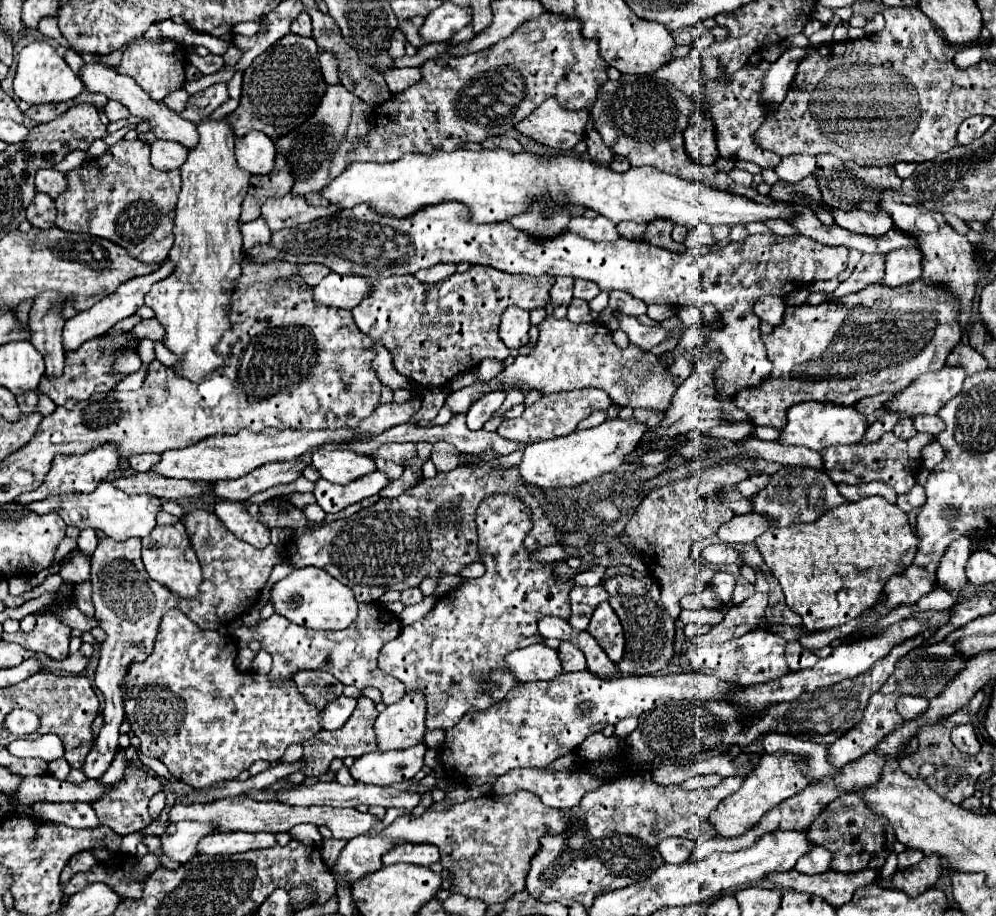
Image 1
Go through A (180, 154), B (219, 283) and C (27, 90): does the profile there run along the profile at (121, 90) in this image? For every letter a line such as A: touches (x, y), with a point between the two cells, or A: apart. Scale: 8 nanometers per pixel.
A: touches (175, 141)
B: touches (197, 138)
C: touches (82, 81)

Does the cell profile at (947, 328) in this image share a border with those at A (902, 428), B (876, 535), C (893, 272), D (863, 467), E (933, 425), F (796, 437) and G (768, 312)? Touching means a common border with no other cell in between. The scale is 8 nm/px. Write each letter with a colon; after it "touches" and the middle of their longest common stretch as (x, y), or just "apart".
A: apart
B: apart
C: touches (899, 286)
D: apart
E: apart
F: touches (813, 400)
G: touches (783, 319)

